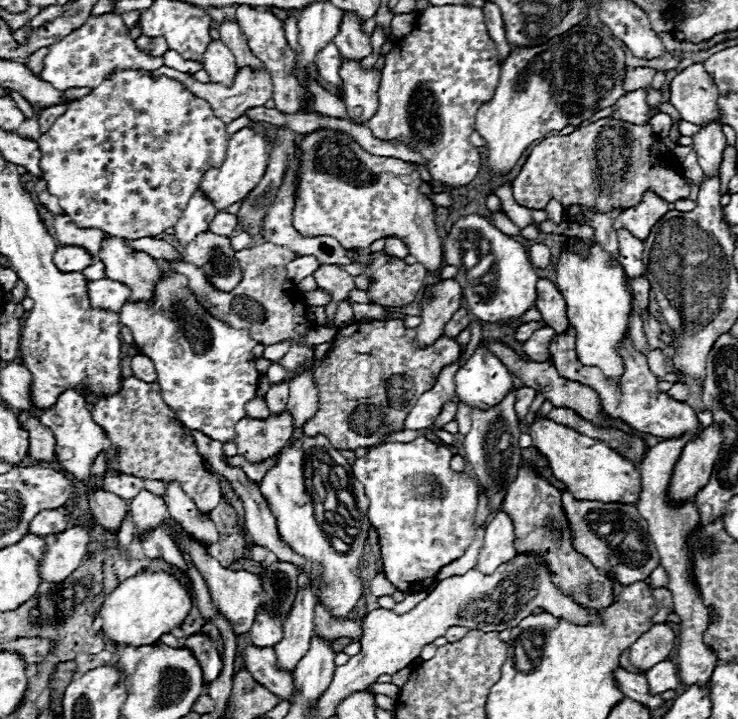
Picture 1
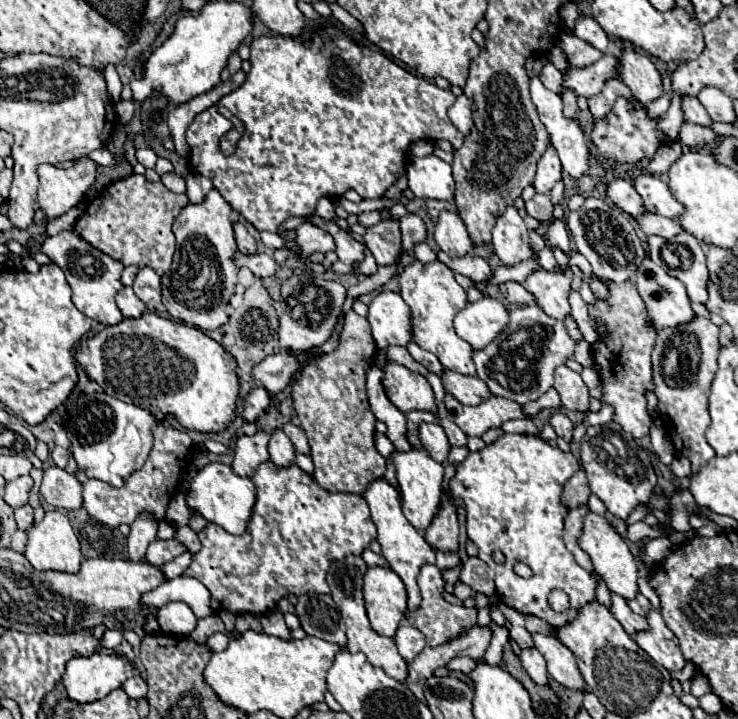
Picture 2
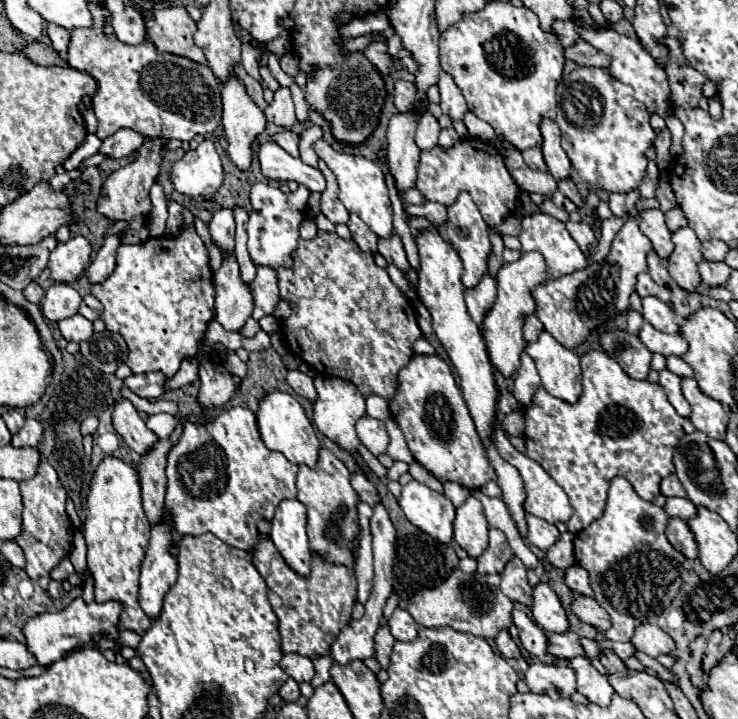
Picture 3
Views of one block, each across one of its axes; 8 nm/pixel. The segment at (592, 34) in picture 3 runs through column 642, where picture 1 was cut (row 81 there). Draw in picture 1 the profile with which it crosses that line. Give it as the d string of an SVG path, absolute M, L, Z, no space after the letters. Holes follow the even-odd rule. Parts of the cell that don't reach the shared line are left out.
M108 14L108 16L100 16L100 18L90 16L82 28L70 32L60 42L56 42L48 48L50 48L50 54L44 58L44 68L40 72L40 78L44 82L50 82L56 90L84 88L84 86L96 88L116 68L152 70L152 68L162 66L162 58L150 58L136 48L134 40L128 36L128 30L126 30L120 14Z

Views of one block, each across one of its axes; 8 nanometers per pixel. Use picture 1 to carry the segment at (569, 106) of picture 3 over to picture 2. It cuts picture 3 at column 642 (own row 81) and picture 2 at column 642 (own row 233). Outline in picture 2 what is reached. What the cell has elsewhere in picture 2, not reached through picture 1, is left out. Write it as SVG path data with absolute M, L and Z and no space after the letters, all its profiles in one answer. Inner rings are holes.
M618 98L614 102L614 108L606 116L594 118L594 126L592 126L594 130L590 130L590 140L600 160L606 160L608 164L618 164L618 162L638 164L642 160L652 160L656 156L656 150L664 144L662 132L658 132L658 120L660 116L650 118L646 106L642 106L636 98L634 100Z

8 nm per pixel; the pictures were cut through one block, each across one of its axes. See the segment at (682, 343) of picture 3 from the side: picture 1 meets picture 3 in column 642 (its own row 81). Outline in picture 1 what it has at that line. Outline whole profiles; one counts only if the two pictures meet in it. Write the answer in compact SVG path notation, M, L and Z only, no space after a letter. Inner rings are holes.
M328 44L322 52L318 52L316 56L316 64L318 64L318 72L322 76L324 82L332 84L332 86L342 86L342 78L338 74L340 66L342 66L342 56L338 52L338 48L334 44Z

